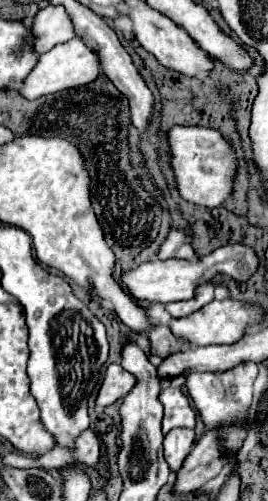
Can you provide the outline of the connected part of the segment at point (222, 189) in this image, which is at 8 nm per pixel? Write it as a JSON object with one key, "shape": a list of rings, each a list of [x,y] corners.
{"shape":[[[173,126],[167,132],[171,170],[179,196],[191,204],[215,208],[221,206],[233,192],[235,182],[235,154],[229,142],[219,130],[199,128],[199,126]]]}

